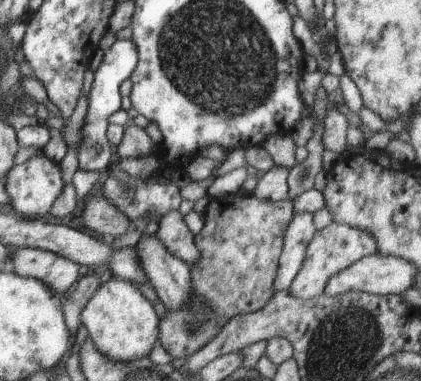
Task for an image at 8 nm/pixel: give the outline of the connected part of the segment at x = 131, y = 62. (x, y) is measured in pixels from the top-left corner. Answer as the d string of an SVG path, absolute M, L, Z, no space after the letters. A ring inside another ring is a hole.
M117 40L107 51L104 52L103 60L94 73L94 81L89 92L88 114L83 126L83 141L77 148L79 170L102 172L115 163L117 158L109 136L107 135L111 124L110 117L122 108L122 94L120 86L126 79L130 79L136 70L139 61L137 43L130 40Z

